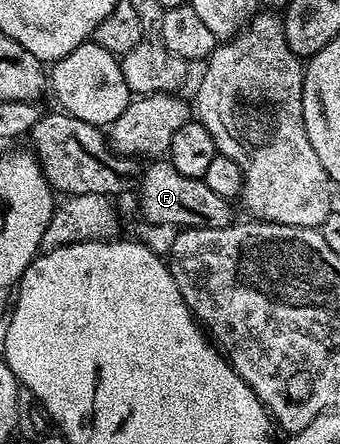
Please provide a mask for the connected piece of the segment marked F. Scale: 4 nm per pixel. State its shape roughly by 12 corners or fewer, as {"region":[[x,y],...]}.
{"region":[[154,161],[140,175],[141,218],[228,227],[231,200]]}

